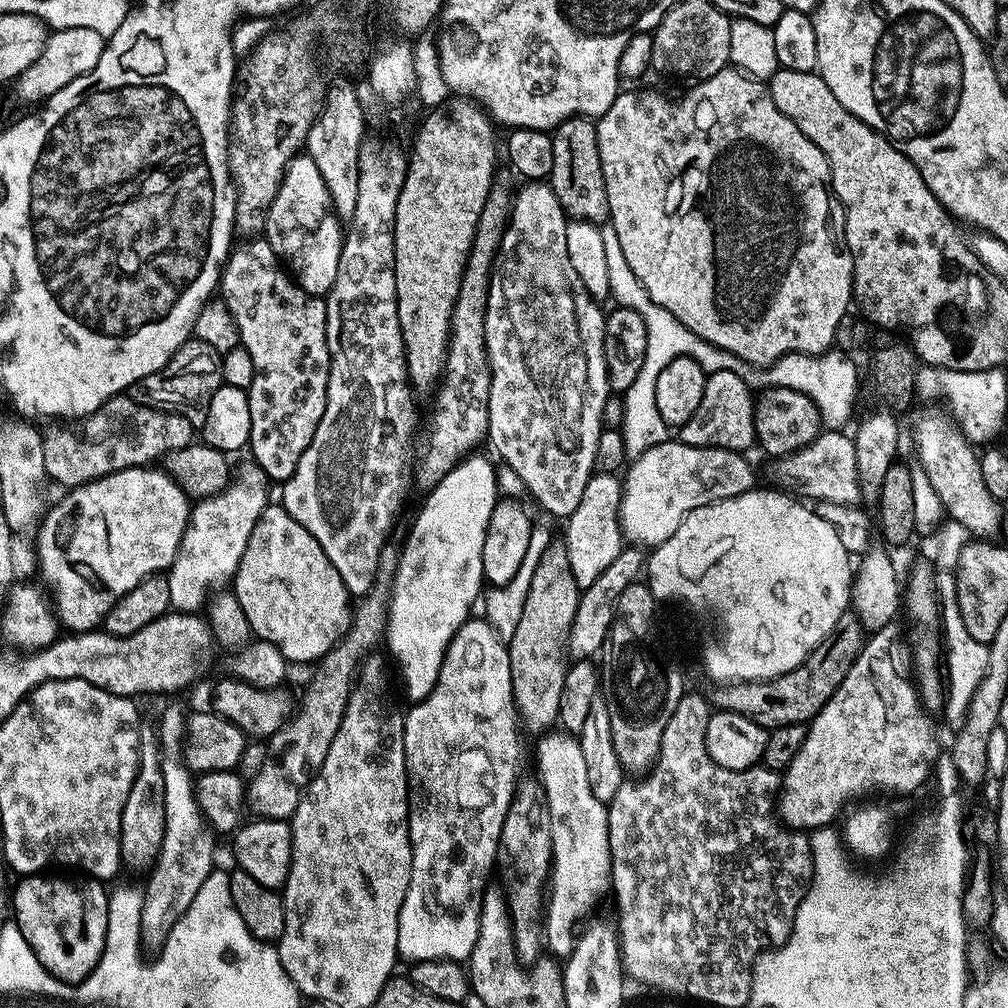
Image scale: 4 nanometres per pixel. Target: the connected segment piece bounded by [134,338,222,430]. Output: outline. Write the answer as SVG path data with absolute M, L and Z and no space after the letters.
M190 338L172 355L170 362L162 366L162 370L150 374L143 382L135 385L134 398L140 404L161 408L163 412L176 411L179 416L185 416L191 422L193 429L200 430L206 422L206 410L210 406L210 398L214 398L221 383L218 354L210 345Z

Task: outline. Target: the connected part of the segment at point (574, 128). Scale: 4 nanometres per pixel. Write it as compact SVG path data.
M571 116L556 125L551 137L554 146L554 166L550 183L565 213L569 217L589 222L607 221L608 195L598 154L595 123L586 116Z

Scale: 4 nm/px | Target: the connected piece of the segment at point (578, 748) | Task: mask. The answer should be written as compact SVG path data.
M552 730L540 737L540 777L539 783L544 791L548 812L552 815L552 871L550 873L550 891L546 896L546 915L544 939L553 957L567 958L572 952L568 947L568 920L576 912L587 913L596 904L592 896L601 897L600 888L609 889L604 876L612 878L612 856L604 856L604 822L608 819L605 801L594 798L590 790L590 777L586 774L586 758L582 758L582 746L575 735Z

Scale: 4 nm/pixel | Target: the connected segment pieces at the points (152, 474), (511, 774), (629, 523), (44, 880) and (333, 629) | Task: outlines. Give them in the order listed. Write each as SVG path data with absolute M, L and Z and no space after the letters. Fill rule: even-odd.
M145 466L142 468L127 468L121 472L115 472L109 476L103 476L100 480L95 480L89 484L84 484L80 488L68 490L63 493L64 497L56 505L47 509L44 522L40 526L38 541L40 540L40 568L44 571L44 576L56 587L54 595L54 606L58 611L58 619L65 629L77 632L91 632L103 621L104 615L122 599L138 582L142 582L148 576L163 573L171 568L176 555L180 553L180 543L184 537L184 531L190 519L190 497L177 486L176 481L168 475L167 471L155 472L155 467Z
M468 618L463 621L457 627L456 636L448 644L448 649L444 651L444 661L440 666L440 673L438 674L438 680L434 686L434 690L429 696L424 700L417 700L411 705L412 709L407 709L404 718L404 758L405 761L413 769L424 768L420 772L420 776L424 779L424 788L426 791L432 795L432 800L425 802L421 808L413 807L408 814L408 837L412 843L412 873L410 874L410 886L406 890L406 898L402 902L402 910L398 914L398 946L396 947L397 953L401 957L404 956L408 959L408 962L415 962L417 960L455 960L457 962L464 962L471 957L472 951L474 950L474 942L478 942L478 926L480 925L480 911L482 910L482 902L484 901L484 892L490 886L490 880L488 880L488 875L493 875L494 869L496 868L496 851L498 850L498 842L500 841L500 835L502 834L502 822L506 822L506 814L510 810L512 805L512 798L516 795L518 791L518 779L516 780L516 775L520 772L520 730L522 731L522 720L518 715L516 709L516 699L512 693L512 683L510 682L510 658L508 657L508 644L501 640L497 636L495 629L492 628L491 624L484 618L479 618L479 620L472 620L473 618Z
M669 438L631 461L628 477L622 480L624 495L620 499L620 526L625 537L636 546L661 544L678 530L686 514L716 500L753 491L756 472L746 457L728 448L695 448Z
M28 874L15 881L10 892L10 912L38 962L65 984L79 984L95 970L106 942L109 893L95 878L63 880L49 874Z
M269 506L262 510L234 577L234 595L242 606L242 614L246 614L250 622L253 637L267 640L293 665L304 664L307 660L316 662L327 654L347 632L354 611L342 574L334 570L334 562L330 562L330 558L326 558L326 550L318 546L318 538L314 538L306 526L294 522L282 506Z

